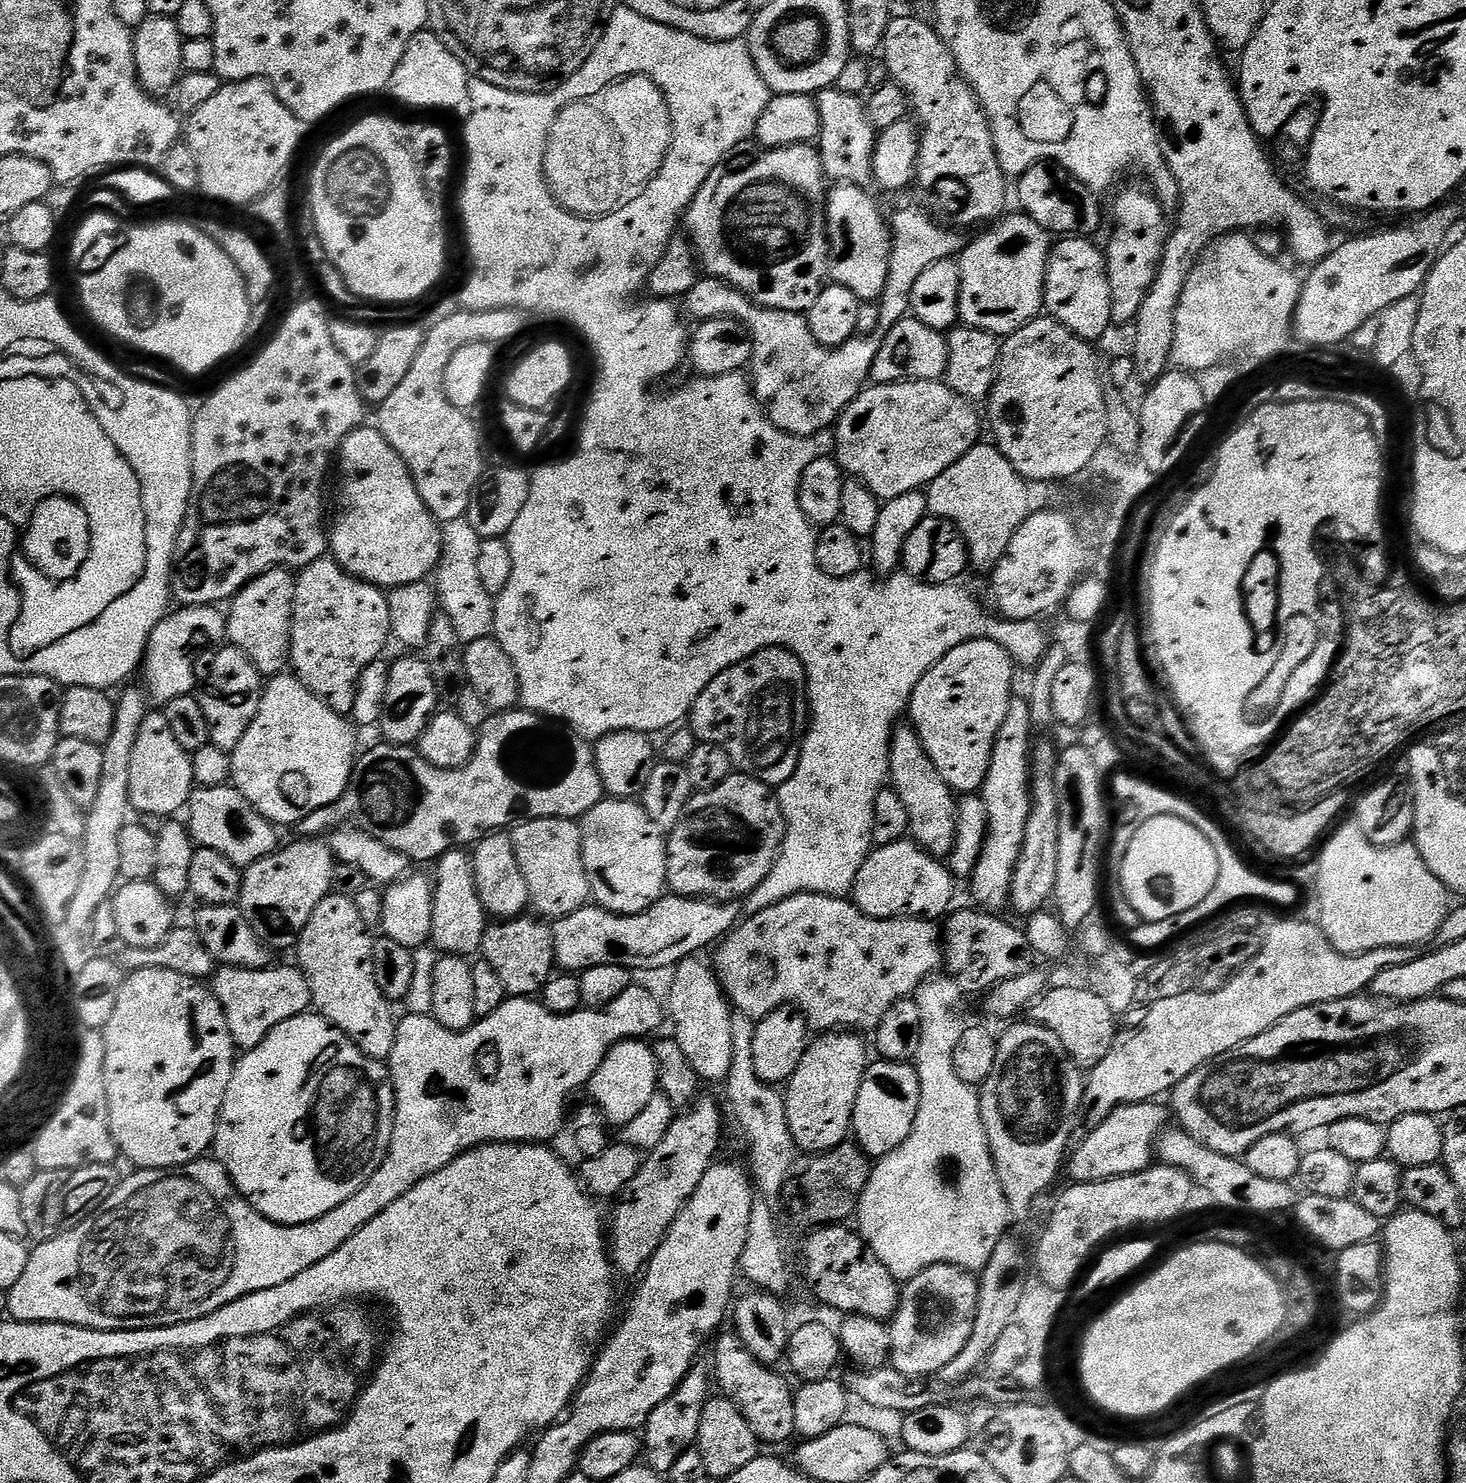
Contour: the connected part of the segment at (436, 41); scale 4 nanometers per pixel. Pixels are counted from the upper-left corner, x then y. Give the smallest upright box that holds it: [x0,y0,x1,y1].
[387,30,472,118]

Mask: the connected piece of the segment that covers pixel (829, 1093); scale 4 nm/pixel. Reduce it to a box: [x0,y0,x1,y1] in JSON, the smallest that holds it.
[782,1030,870,1153]

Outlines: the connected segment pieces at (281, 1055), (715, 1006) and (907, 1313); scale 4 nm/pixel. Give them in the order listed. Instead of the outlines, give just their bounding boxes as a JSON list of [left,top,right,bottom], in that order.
[[214,1014,396,1224],[666,956,733,1083],[890,1264,980,1378]]

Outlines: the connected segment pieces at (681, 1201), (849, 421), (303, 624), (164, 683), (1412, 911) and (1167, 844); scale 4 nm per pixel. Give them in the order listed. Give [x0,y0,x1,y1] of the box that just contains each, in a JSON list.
[[610,1094,724,1276],[834,380,982,502],[290,558,390,718],[142,604,228,706],[1314,822,1450,956],[1118,814,1218,918]]

